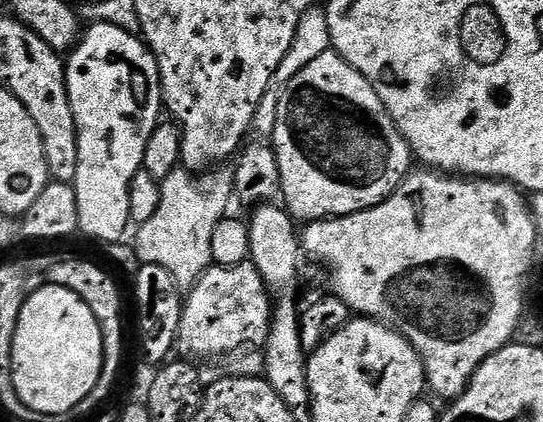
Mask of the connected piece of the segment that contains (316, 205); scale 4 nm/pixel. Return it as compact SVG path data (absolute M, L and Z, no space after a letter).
M335 51L311 59L311 63L285 85L271 144L279 163L280 200L289 210L290 217L301 223L324 221L326 217L346 217L383 203L401 186L415 165L407 139L399 127L395 127L375 87L371 87L369 80Z

